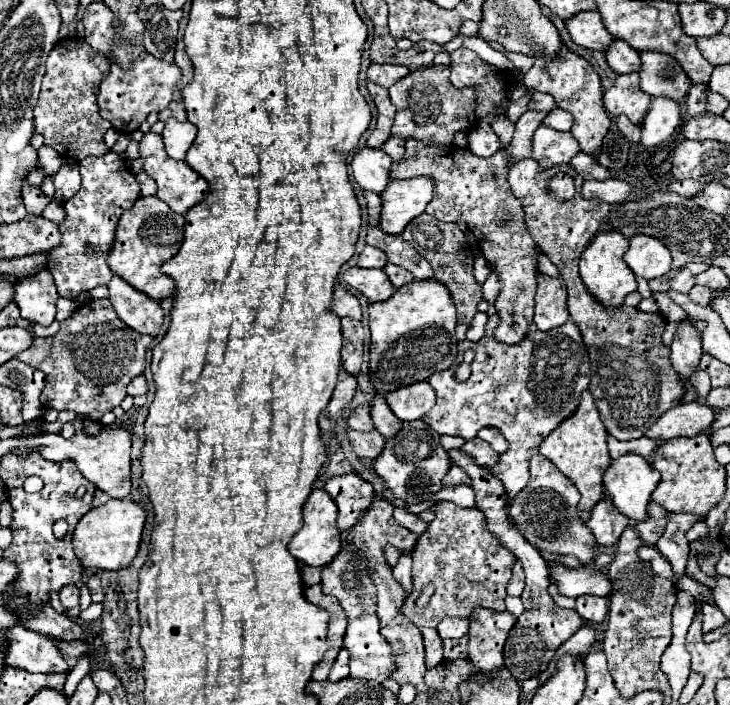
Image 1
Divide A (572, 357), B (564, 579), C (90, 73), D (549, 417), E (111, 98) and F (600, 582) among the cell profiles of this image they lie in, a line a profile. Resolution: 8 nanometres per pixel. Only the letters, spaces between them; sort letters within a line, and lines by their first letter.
A D
B F
C
E

